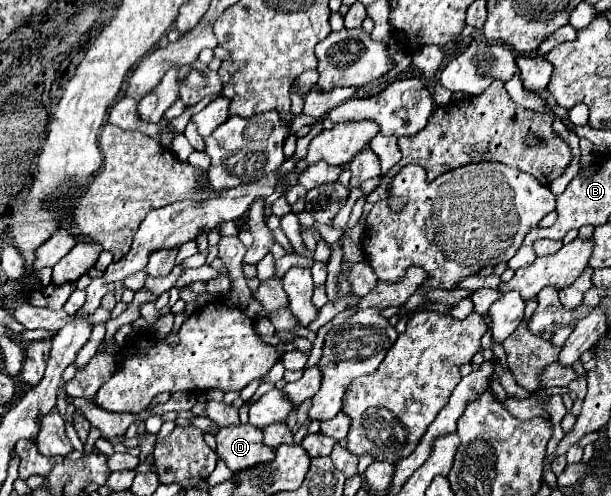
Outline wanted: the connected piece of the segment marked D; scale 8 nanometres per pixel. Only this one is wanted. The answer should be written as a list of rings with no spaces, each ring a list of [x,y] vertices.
[[[251,424],[221,428],[215,436],[217,454],[233,472],[271,462],[275,458],[275,450],[265,446],[261,438],[263,432]]]

